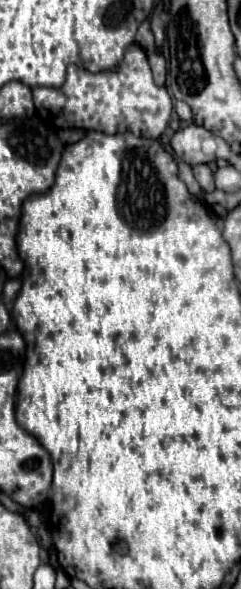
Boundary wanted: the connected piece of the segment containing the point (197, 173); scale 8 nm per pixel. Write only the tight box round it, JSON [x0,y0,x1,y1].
[192,165,214,191]

